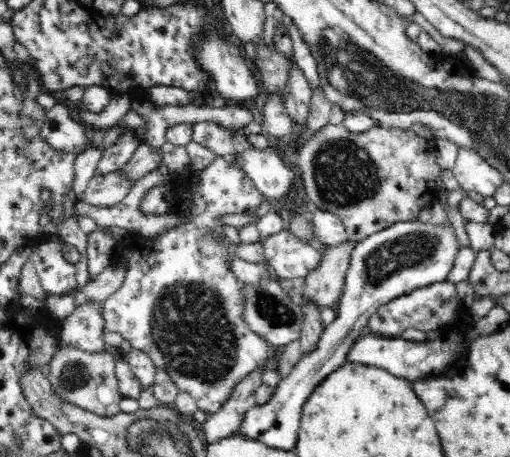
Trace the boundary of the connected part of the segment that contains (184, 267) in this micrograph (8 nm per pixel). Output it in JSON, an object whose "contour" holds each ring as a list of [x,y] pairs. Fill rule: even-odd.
{"contour":[[[221,156],[216,158],[214,163],[211,163],[208,167],[199,171],[200,179],[198,181],[185,181],[184,176],[177,175],[176,178],[171,179],[171,185],[173,192],[170,192],[170,204],[174,205],[177,202],[186,203],[190,207],[190,215],[174,215],[180,218],[178,223],[174,223],[170,229],[156,233],[154,237],[146,237],[141,234],[134,234],[127,237],[122,241],[116,251],[115,260],[126,263],[126,279],[122,283],[122,287],[114,293],[109,299],[100,303],[101,315],[104,319],[104,328],[108,332],[116,332],[122,335],[125,340],[128,340],[133,349],[146,353],[154,366],[162,368],[168,372],[168,375],[172,378],[172,381],[177,385],[180,392],[186,392],[190,394],[197,403],[200,411],[206,413],[206,417],[216,413],[216,410],[220,409],[226,400],[231,396],[232,390],[236,387],[239,381],[242,381],[246,376],[250,376],[256,369],[264,368],[266,365],[267,357],[271,355],[271,343],[258,333],[252,332],[248,322],[246,322],[246,300],[244,300],[244,285],[240,283],[235,273],[231,269],[232,257],[227,250],[227,243],[225,243],[226,236],[224,235],[224,223],[220,220],[223,215],[230,215],[230,213],[244,213],[248,209],[254,210],[262,202],[268,200],[264,197],[264,194],[254,185],[250,176],[238,165],[232,161],[228,161]]]}

